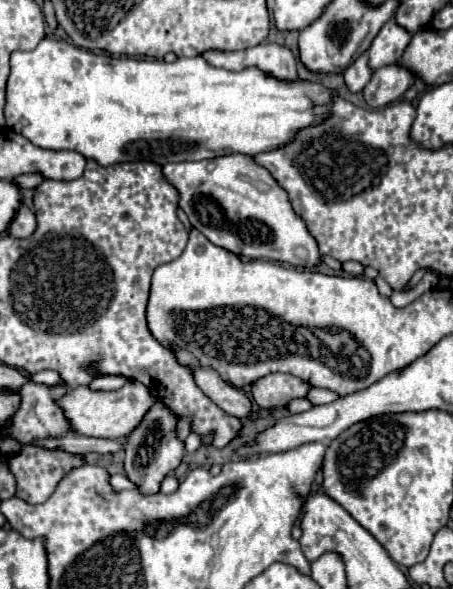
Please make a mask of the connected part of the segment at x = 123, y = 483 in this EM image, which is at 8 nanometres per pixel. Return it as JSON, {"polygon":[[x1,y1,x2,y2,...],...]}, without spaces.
{"polygon":[[115,474,115,476,111,476,111,484,113,484,113,488,117,490,117,492,121,492,121,490,133,490,133,488,137,488,137,484,133,484,125,474]]}

